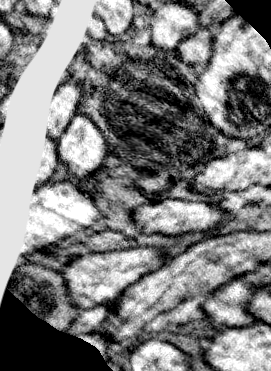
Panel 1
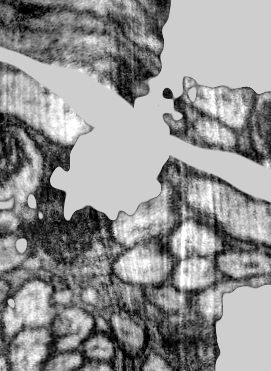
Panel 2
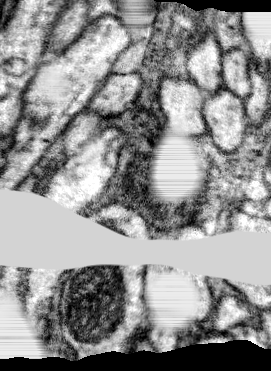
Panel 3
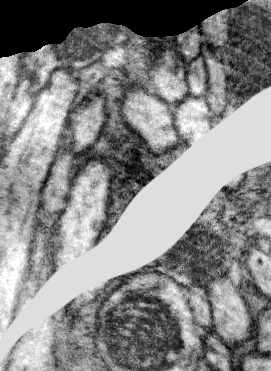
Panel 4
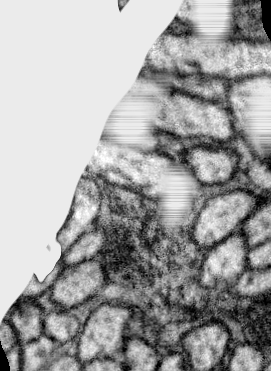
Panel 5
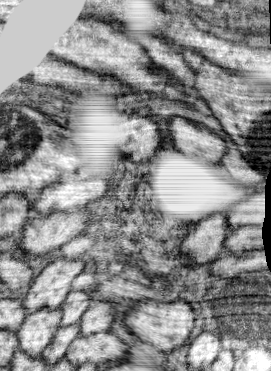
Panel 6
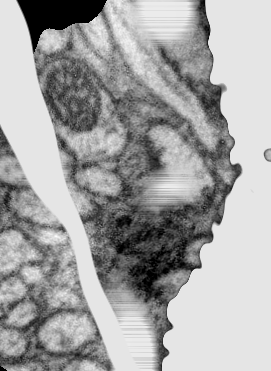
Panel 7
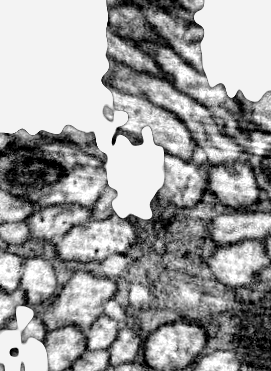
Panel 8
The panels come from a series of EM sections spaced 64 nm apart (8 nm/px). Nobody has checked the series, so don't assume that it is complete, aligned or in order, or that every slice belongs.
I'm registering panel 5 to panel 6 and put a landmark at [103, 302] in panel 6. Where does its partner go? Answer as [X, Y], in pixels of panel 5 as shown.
[174, 347]

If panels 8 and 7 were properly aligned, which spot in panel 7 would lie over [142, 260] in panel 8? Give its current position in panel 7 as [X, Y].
[109, 246]

